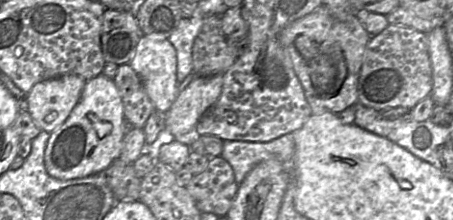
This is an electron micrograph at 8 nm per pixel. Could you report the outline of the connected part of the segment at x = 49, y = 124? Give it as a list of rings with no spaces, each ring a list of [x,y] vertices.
[[[70,74],[36,83],[27,94],[34,122],[49,133],[61,126],[78,104],[86,81]]]

